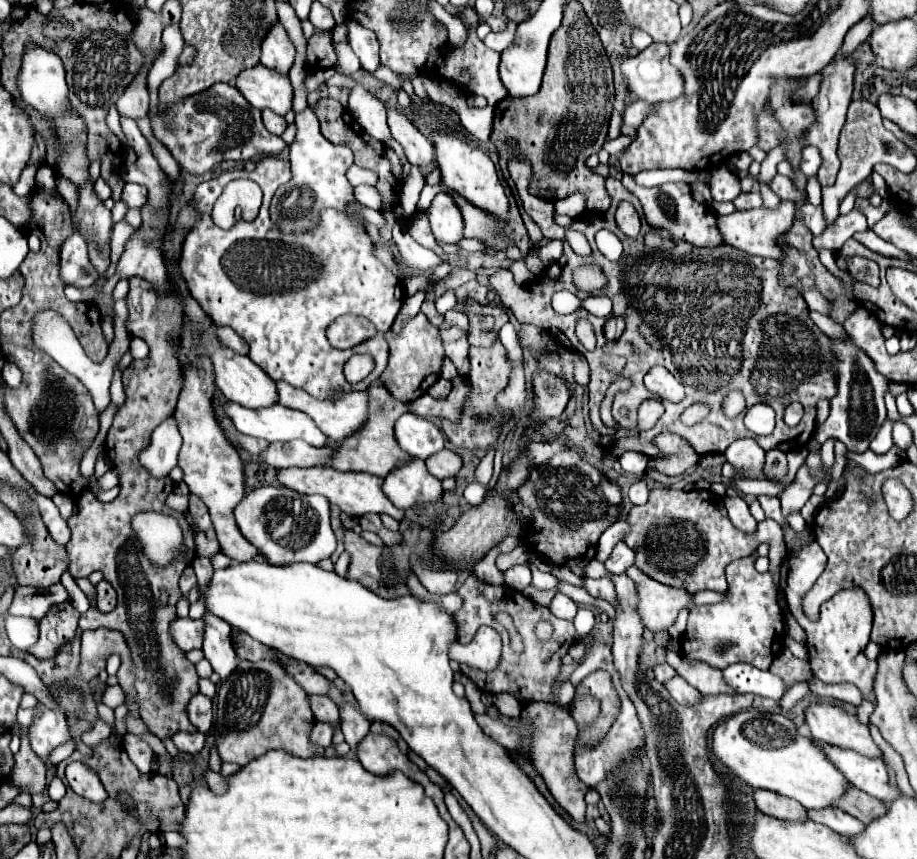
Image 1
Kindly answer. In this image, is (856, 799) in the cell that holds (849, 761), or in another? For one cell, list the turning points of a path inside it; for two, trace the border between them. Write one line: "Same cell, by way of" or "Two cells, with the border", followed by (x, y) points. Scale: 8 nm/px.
Two cells, with the border (852, 787), (863, 790), (863, 792), (878, 798), (889, 806)

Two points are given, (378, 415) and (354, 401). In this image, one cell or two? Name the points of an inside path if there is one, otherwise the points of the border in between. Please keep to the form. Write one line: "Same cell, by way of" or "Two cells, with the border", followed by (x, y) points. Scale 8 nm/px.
Two cells, with the border (335, 444), (353, 437), (353, 434), (356, 434), (361, 429), (361, 426), (365, 424), (366, 419), (369, 419), (368, 405), (370, 396), (368, 390)

